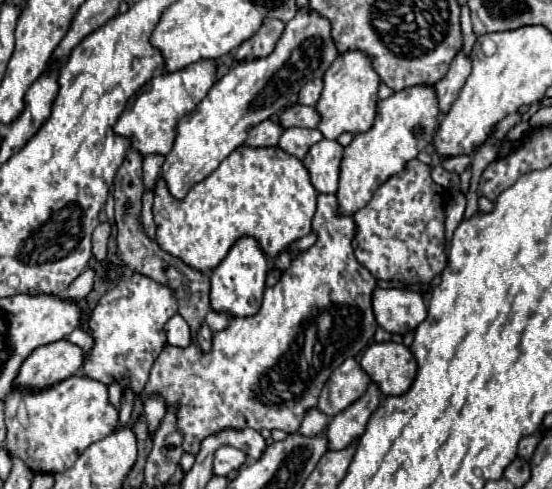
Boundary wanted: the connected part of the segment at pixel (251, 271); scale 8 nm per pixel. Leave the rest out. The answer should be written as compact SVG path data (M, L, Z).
M241 237L227 257L213 269L211 275L211 309L233 317L253 317L261 309L261 297L265 289L267 257L251 237Z

